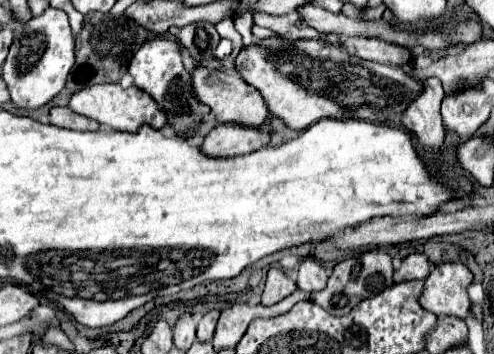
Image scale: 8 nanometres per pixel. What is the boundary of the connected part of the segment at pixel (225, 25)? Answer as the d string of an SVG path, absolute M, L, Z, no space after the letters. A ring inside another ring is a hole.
M222 19L222 21L216 23L214 27L216 27L216 31L218 31L222 37L228 37L228 39L232 41L232 45L234 45L234 51L232 51L232 53L238 53L238 51L242 49L242 37L240 37L240 33L234 29L232 19Z

